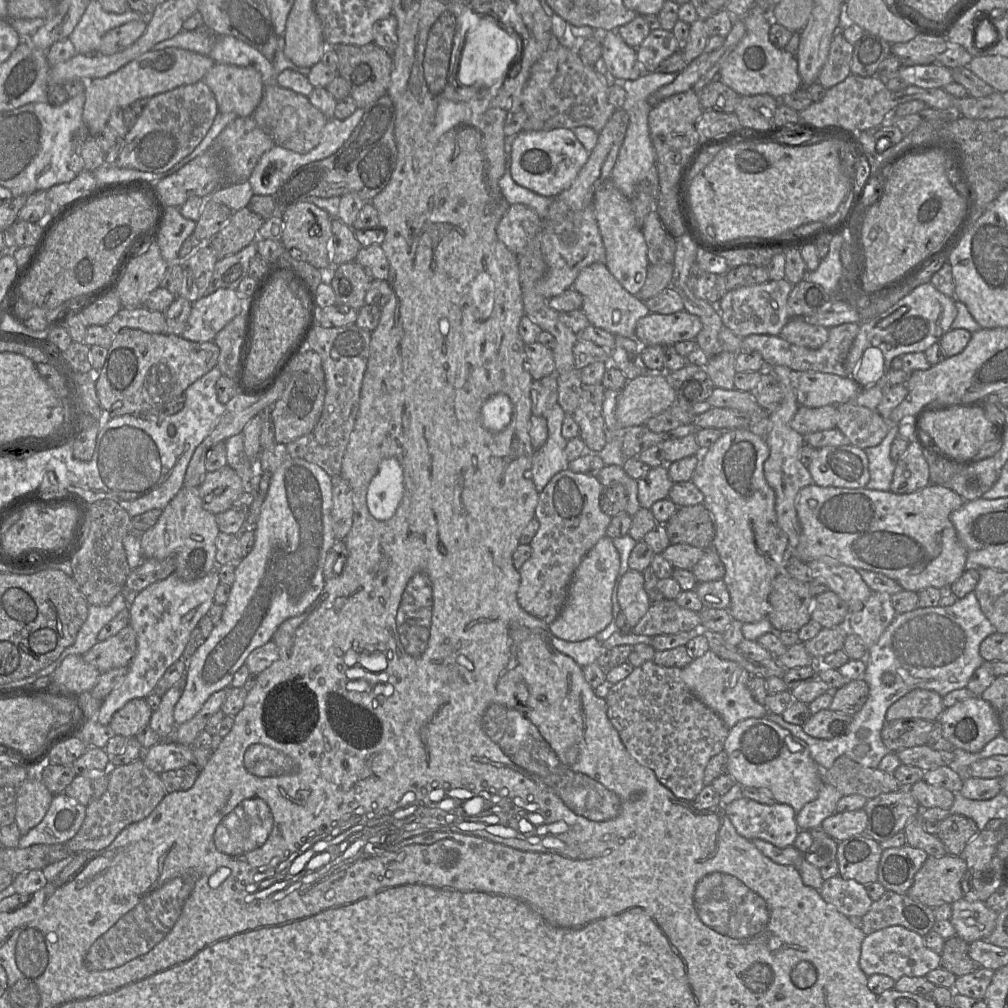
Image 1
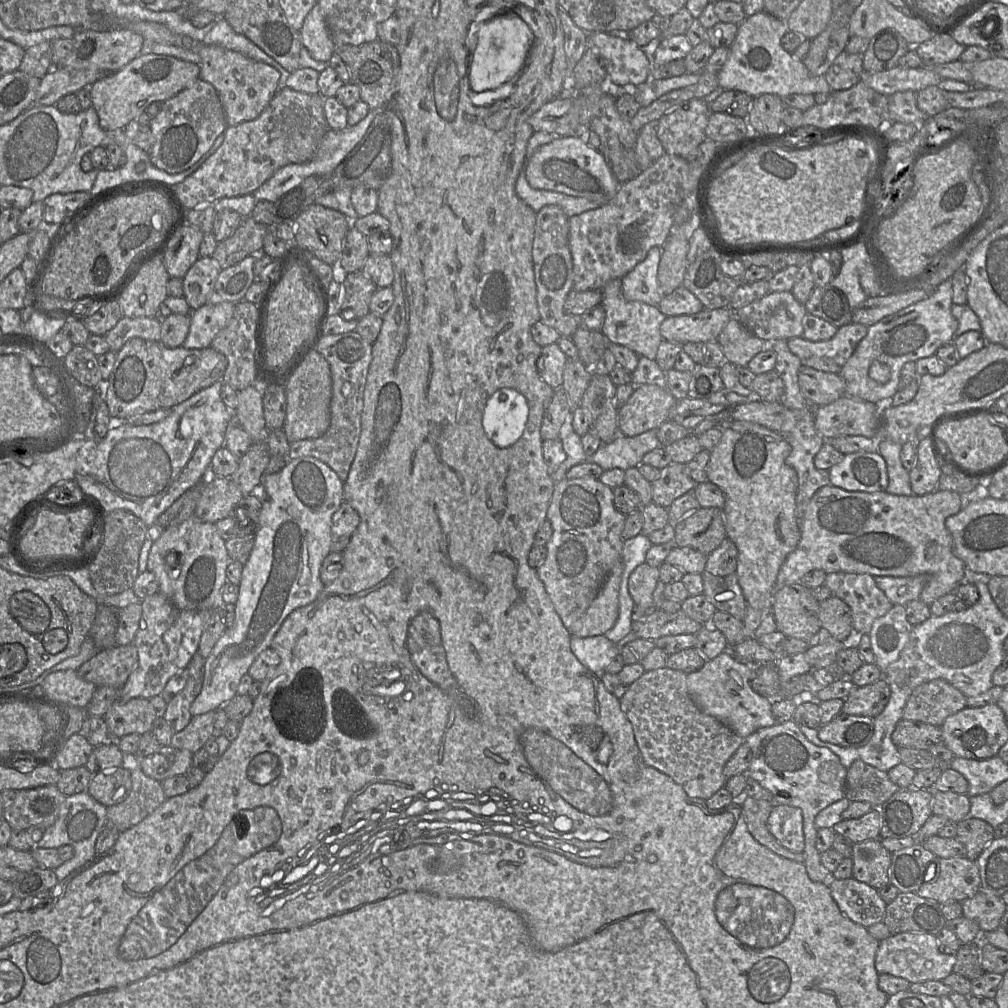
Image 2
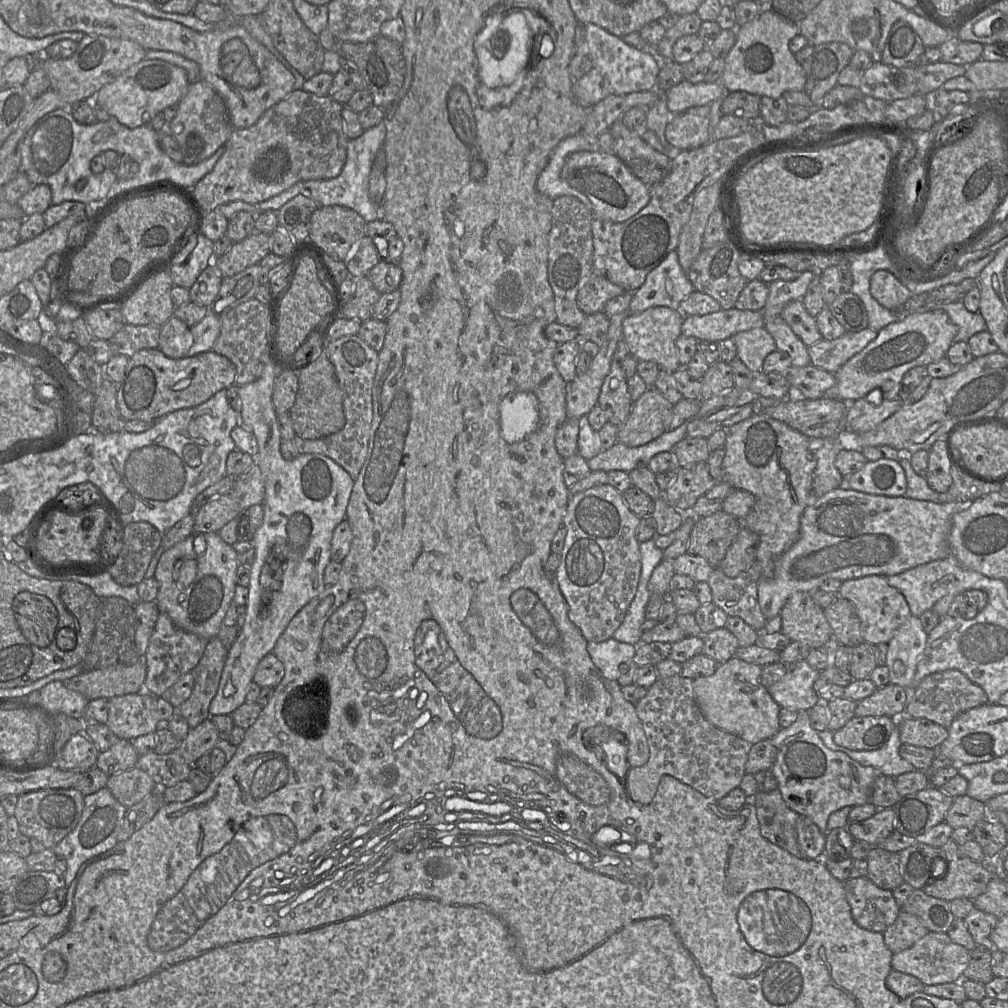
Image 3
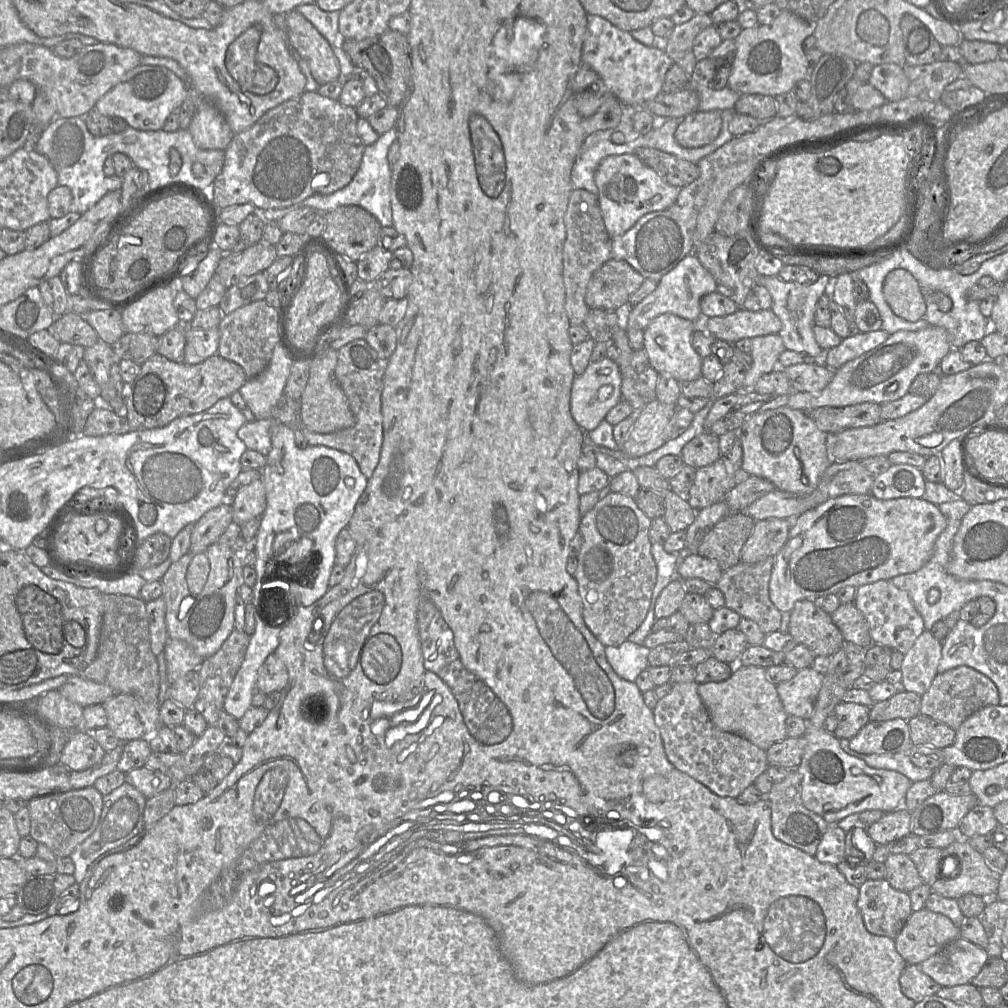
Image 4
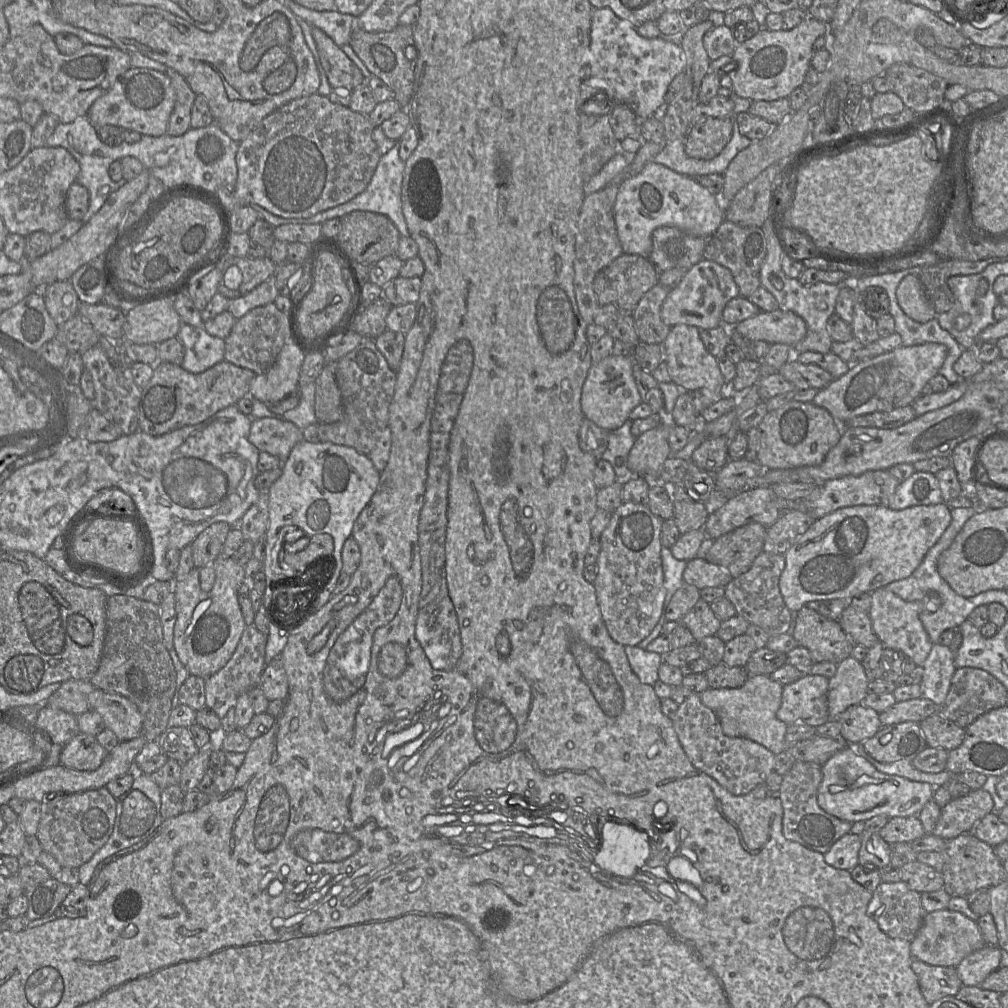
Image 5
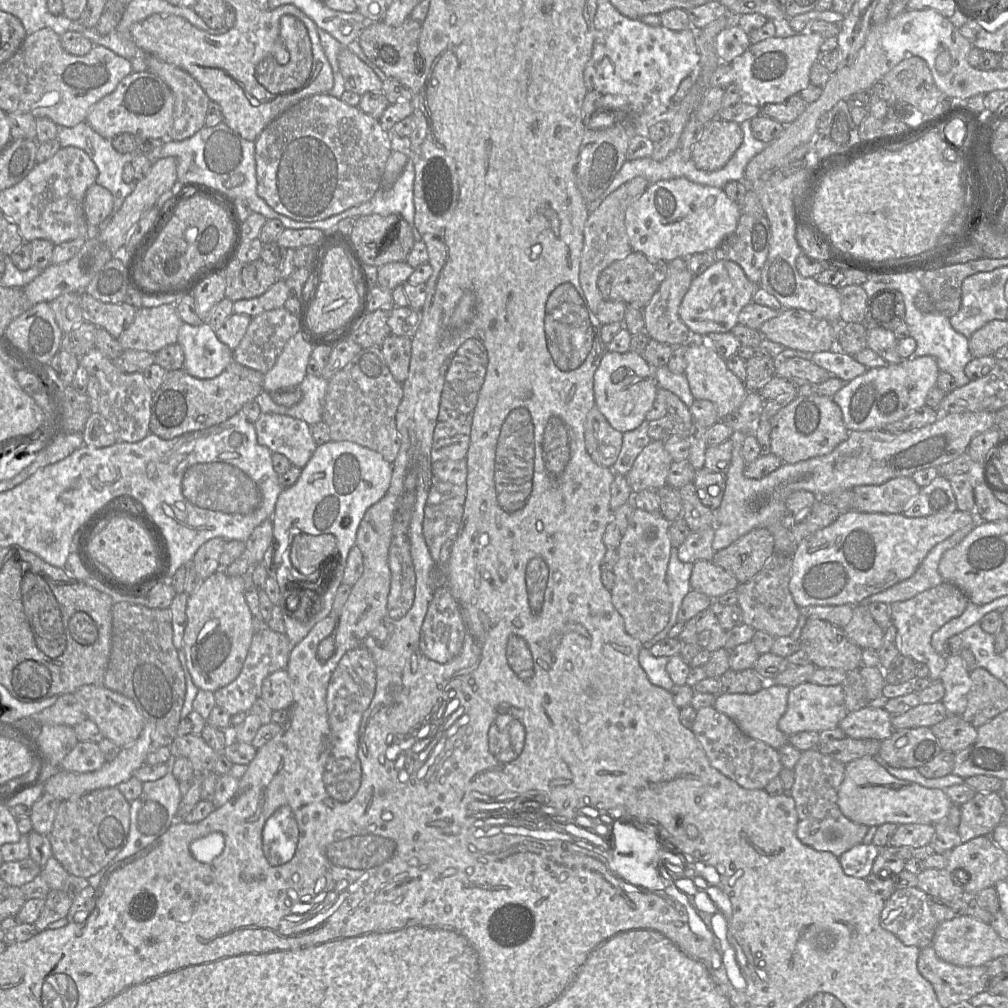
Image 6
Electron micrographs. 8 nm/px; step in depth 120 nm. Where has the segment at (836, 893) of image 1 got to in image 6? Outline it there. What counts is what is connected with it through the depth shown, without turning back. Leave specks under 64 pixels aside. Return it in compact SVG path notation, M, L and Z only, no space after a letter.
M917 887L899 888L885 901L881 912L881 926L893 933L904 945L920 949L931 945L938 920L929 905L930 896Z

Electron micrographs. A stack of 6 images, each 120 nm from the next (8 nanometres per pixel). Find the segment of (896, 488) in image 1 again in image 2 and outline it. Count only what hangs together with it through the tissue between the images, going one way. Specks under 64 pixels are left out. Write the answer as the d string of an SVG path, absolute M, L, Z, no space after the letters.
M933 437L920 438L916 445L917 463L909 471L910 485L915 495L924 495L938 489L941 475L939 455Z

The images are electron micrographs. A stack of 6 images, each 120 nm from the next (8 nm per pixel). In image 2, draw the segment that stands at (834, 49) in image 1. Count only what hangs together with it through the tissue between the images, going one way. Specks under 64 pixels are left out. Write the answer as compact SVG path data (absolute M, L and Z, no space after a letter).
M843 51L824 77L832 91L847 90L861 80L863 71L862 56Z

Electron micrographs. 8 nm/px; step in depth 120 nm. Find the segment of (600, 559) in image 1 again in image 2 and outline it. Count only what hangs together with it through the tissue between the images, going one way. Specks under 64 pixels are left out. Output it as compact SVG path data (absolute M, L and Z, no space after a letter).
M623 561L608 575L585 614L570 628L574 637L587 638L604 635L613 628L619 615L619 590Z

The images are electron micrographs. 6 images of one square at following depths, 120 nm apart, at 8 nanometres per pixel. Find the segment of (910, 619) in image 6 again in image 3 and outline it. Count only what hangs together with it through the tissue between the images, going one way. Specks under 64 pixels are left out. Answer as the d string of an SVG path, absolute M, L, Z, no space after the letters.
M871 575L843 581L837 597L850 601L861 621L863 642L869 644L888 644L900 626L912 615L903 594L886 581L886 578Z

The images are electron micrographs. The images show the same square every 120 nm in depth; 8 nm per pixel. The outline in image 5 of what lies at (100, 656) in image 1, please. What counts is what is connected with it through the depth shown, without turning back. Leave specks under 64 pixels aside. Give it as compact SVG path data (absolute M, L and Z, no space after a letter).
M68 680L61 683L60 688L48 699L47 705L78 717L90 710L88 696L94 690L90 681Z

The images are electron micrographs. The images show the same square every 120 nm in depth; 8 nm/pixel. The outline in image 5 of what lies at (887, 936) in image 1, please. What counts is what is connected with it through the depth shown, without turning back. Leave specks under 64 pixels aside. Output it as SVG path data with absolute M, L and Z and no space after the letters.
M986 945L966 956L955 968L963 986L980 986L985 978L1000 967L1001 949Z

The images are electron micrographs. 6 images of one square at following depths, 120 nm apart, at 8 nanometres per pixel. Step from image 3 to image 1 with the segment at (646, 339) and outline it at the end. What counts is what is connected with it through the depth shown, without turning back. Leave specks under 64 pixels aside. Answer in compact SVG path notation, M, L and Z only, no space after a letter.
M593 263L582 269L571 288L582 295L581 310L586 314L590 323L614 336L634 338L637 322L651 313L645 301L628 293L604 263Z

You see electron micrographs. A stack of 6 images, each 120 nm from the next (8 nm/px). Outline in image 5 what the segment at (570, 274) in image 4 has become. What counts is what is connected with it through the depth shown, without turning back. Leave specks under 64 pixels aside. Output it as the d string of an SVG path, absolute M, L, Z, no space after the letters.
M612 183L597 192L586 195L578 219L573 285L578 310L588 324L592 322L600 306L593 290L594 278L602 269L623 254L614 218L614 205L619 192L619 184Z

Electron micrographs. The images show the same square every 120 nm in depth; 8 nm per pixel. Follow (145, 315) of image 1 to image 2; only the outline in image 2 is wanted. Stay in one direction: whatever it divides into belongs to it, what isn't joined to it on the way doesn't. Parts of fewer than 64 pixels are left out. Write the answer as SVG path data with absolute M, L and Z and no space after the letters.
M123 316L105 335L110 351L118 352L132 338L160 341L161 319L154 317L128 318Z

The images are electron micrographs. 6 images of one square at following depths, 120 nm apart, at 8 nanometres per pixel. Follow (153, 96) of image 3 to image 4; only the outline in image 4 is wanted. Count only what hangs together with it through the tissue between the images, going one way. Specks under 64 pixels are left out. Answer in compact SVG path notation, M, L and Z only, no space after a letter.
M139 65L128 71L120 81L95 104L95 109L106 117L119 117L137 130L157 131L174 109L179 109L187 84L163 66Z

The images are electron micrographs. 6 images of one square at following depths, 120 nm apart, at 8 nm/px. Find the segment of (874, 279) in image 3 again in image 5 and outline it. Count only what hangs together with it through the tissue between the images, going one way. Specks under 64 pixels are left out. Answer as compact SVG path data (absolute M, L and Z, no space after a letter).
M909 274L901 280L896 297L903 312L912 320L926 323L936 317L936 311L928 300L922 283L915 275Z

